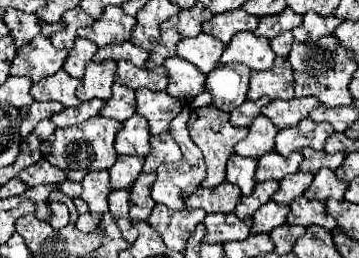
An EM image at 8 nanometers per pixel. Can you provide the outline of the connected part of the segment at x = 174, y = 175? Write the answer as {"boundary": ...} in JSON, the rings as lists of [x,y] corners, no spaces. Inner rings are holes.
{"boundary":[[[183,106],[183,110],[179,112],[179,116],[171,122],[171,136],[173,140],[179,144],[181,152],[183,152],[183,158],[175,164],[161,164],[161,168],[157,168],[157,180],[155,184],[151,184],[151,198],[157,202],[157,204],[165,204],[169,206],[171,210],[181,210],[185,208],[183,206],[183,200],[195,192],[201,184],[201,180],[205,178],[205,162],[203,162],[203,156],[201,156],[201,150],[193,144],[193,140],[189,138],[189,132],[187,132],[187,120],[189,120],[189,106]]]}

